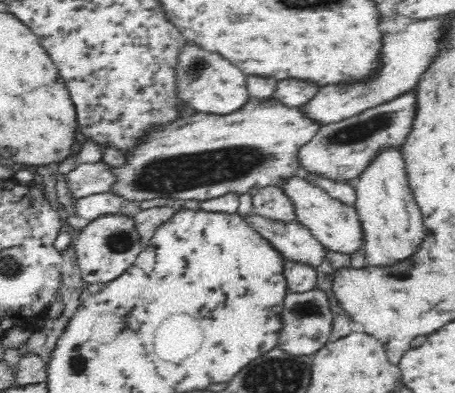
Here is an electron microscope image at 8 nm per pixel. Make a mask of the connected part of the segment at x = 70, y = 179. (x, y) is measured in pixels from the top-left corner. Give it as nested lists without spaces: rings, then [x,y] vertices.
[[[101,161],[98,163],[83,163],[73,170],[63,174],[67,190],[76,199],[91,194],[108,192],[113,176]]]

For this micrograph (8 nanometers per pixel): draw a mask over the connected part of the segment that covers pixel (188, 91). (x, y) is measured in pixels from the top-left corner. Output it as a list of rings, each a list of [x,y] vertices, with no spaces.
[[[188,40],[180,47],[173,75],[175,98],[198,112],[230,114],[248,100],[247,74],[242,72],[242,68],[228,62],[217,50],[207,49],[197,41]]]

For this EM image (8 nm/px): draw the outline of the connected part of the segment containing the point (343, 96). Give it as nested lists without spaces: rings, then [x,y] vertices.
[[[438,19],[418,20],[404,30],[404,32],[388,34],[385,38],[385,64],[381,78],[376,83],[362,84],[362,86],[326,86],[310,98],[300,112],[306,118],[312,118],[318,126],[340,122],[360,114],[366,109],[390,102],[395,98],[413,92],[422,72],[437,51],[439,34]]]

